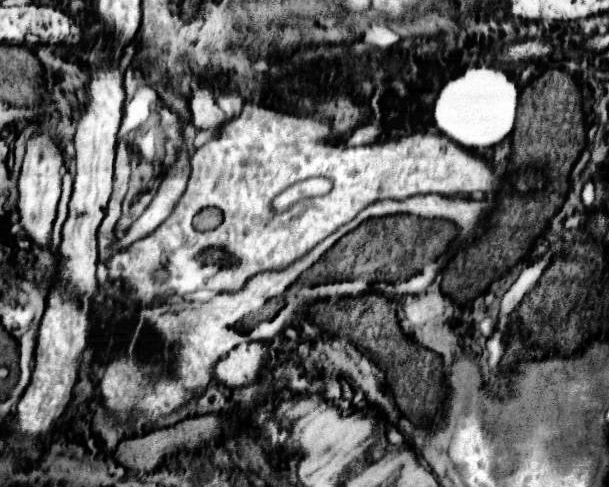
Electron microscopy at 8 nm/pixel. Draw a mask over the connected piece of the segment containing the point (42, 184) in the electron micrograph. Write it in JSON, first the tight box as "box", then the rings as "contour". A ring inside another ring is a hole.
{"box":[18,132,64,246],"contour":[[[52,132],[32,136],[26,144],[26,156],[18,180],[18,190],[20,190],[18,210],[20,210],[20,222],[24,230],[40,246],[50,244],[50,230],[56,218],[56,206],[60,200],[60,186],[62,186],[60,168],[64,168],[64,158],[60,154],[60,144],[52,136]]]}

